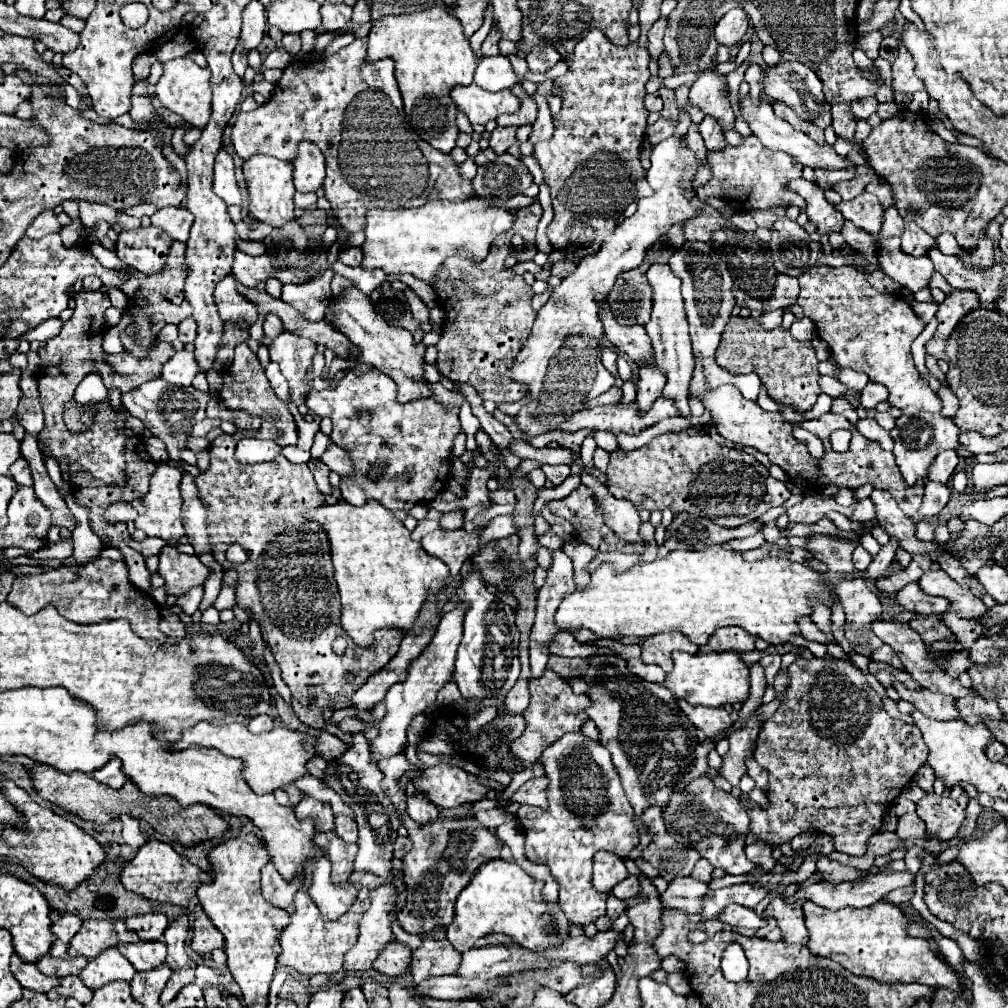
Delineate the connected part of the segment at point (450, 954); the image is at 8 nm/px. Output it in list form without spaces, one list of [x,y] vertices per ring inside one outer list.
[[[434,928],[412,952],[410,974],[418,984],[430,976],[454,974],[456,966],[460,966],[460,952],[446,940],[446,928]]]

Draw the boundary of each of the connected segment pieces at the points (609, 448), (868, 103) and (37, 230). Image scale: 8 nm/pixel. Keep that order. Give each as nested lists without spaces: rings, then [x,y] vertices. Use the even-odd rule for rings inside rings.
[[[596,432],[594,434],[594,440],[596,440],[596,444],[602,448],[602,450],[606,450],[606,452],[614,452],[616,450],[616,436],[614,434],[608,434],[608,432]]]
[[[870,96],[870,98],[862,98],[862,100],[852,102],[850,110],[852,110],[854,116],[866,120],[866,118],[870,118],[876,112],[876,106],[878,106],[878,100],[874,96]]]
[[[44,210],[38,218],[34,218],[32,222],[32,238],[42,238],[50,232],[60,232],[62,226],[56,220],[56,214],[52,210]]]

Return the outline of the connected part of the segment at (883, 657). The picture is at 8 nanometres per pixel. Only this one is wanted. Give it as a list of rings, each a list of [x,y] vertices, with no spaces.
[[[884,644],[880,650],[874,650],[872,660],[876,660],[876,662],[884,662],[884,664],[890,664],[890,666],[894,666],[896,670],[902,670],[902,662],[896,658],[896,654],[892,652],[892,648],[890,648],[888,644]]]

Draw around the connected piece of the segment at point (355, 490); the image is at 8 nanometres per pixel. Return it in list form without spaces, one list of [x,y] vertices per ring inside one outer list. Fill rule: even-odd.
[[[372,368],[368,372],[356,374],[348,372],[336,388],[326,388],[322,392],[312,390],[306,398],[306,406],[320,416],[328,416],[332,420],[334,432],[330,434],[332,442],[348,452],[348,456],[354,462],[354,474],[342,476],[340,492],[342,498],[348,504],[364,506],[366,500],[378,500],[388,510],[404,510],[408,512],[414,504],[428,504],[436,498],[436,494],[444,488],[448,476],[450,476],[450,462],[452,462],[452,440],[460,432],[460,420],[458,420],[458,408],[448,410],[442,402],[434,398],[416,400],[410,404],[398,404],[396,402],[396,384],[392,378],[382,374],[380,370]],[[380,464],[382,474],[370,476],[372,468]]]

